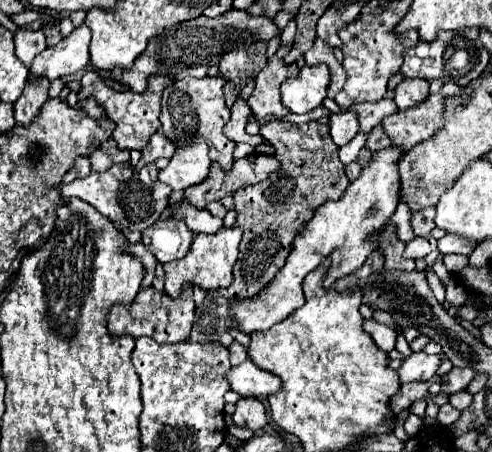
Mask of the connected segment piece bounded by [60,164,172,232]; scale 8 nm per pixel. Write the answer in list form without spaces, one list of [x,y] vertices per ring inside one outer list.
[[[146,164],[140,172],[134,172],[132,168],[118,168],[118,166],[112,166],[102,174],[90,172],[82,180],[74,180],[72,184],[60,184],[60,192],[64,198],[80,198],[92,204],[102,216],[106,216],[118,228],[142,232],[144,228],[152,226],[158,220],[160,212],[168,206],[166,198],[172,192],[172,188],[168,188],[158,180],[156,164]]]

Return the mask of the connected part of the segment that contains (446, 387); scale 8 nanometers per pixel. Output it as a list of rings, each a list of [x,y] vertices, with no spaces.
[[[452,368],[448,374],[442,376],[440,380],[440,386],[442,386],[442,392],[444,394],[454,394],[454,392],[460,392],[464,390],[470,380],[474,378],[474,370],[472,368]]]

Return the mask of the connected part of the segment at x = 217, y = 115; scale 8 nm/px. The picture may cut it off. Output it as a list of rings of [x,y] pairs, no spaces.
[[[206,76],[200,80],[198,78],[176,80],[162,94],[160,122],[162,122],[164,136],[168,140],[172,140],[172,144],[176,148],[186,148],[188,144],[192,144],[194,138],[202,138],[210,146],[212,160],[218,162],[228,172],[234,166],[236,144],[232,144],[232,140],[228,140],[222,132],[224,124],[228,122],[228,116],[230,116],[230,108],[224,104],[222,86],[224,86],[224,80],[220,76],[216,76],[216,78]]]

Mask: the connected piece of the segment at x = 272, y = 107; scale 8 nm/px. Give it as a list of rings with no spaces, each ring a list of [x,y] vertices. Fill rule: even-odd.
[[[280,54],[272,56],[268,60],[268,64],[256,76],[256,88],[254,88],[252,96],[248,98],[252,116],[258,122],[264,122],[266,116],[284,118],[290,112],[280,100],[280,84],[298,74],[300,74],[300,68],[296,64],[286,66]]]

